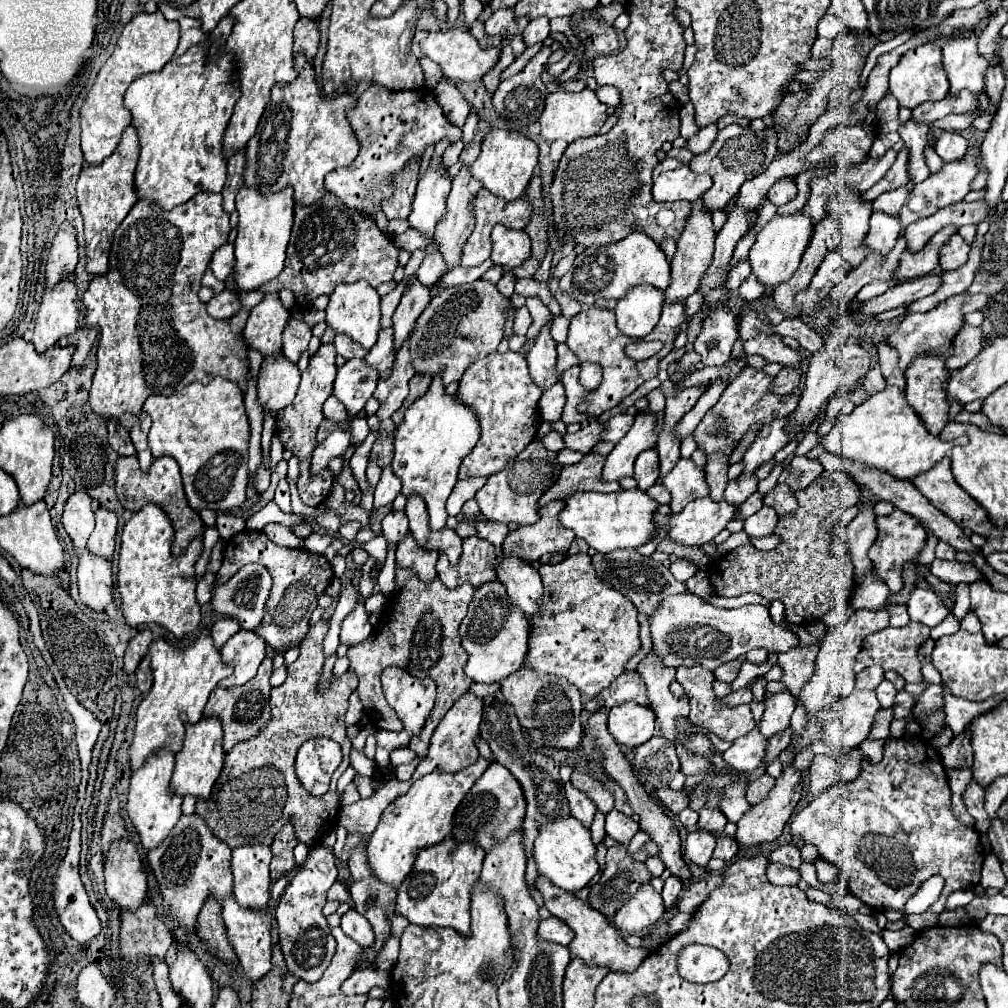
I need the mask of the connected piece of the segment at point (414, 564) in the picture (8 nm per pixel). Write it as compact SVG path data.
M410 531L406 533L406 537L400 541L396 549L396 561L402 567L414 569L422 581L432 581L436 577L434 565L438 561L438 553L418 549L418 543L414 541L414 537L410 537Z

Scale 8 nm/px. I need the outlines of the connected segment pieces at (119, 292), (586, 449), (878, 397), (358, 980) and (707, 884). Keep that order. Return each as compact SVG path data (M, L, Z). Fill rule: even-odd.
M198 193L186 205L178 205L172 211L154 209L154 205L138 201L118 225L110 249L108 273L94 277L80 299L86 307L86 323L98 327L100 333L96 373L90 387L90 405L100 417L116 417L120 425L134 425L150 395L170 395L192 381L208 383L216 375L236 381L246 391L248 355L240 331L246 325L250 309L262 301L264 293L240 293L240 311L232 317L232 323L212 319L206 313L206 305L198 299L202 275L212 253L228 243L228 235L230 223L228 213L222 209L220 193Z
M596 417L586 427L582 427L578 433L564 435L564 443L568 449L580 451L580 453L590 453L592 447L600 441L602 431L604 431L604 423L600 423L600 417Z
M886 387L884 391L872 395L862 405L858 405L850 415L839 415L836 424L822 439L826 451L864 461L870 467L878 467L894 475L896 479L912 479L922 471L928 471L936 461L940 461L954 443L942 441L938 435L928 433L924 421L908 407L906 395L900 389ZM835 431L842 431L842 441L833 445Z
M358 969L350 979L344 981L342 991L346 995L360 995L368 993L372 987L390 987L390 973L382 969Z
M714 873L702 881L696 881L696 883L690 883L684 891L682 891L682 897L680 901L676 901L676 911L682 911L682 913L694 913L700 903L710 895L712 889L720 887L722 883L722 875Z

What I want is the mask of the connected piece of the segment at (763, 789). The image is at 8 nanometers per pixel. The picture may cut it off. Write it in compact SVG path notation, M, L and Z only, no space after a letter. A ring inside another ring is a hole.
M764 773L762 777L750 781L750 783L748 783L748 793L746 793L748 803L750 803L750 805L756 805L758 801L762 801L772 787L774 787L774 777L770 777L768 773Z

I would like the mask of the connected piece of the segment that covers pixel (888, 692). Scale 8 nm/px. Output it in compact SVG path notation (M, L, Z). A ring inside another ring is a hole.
M882 681L880 685L878 685L878 689L876 689L876 697L878 697L878 701L880 701L880 705L886 709L886 707L892 707L894 705L894 697L896 697L896 689L894 689L894 685L890 683L890 681Z

